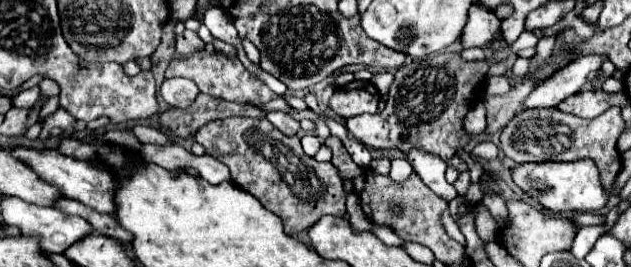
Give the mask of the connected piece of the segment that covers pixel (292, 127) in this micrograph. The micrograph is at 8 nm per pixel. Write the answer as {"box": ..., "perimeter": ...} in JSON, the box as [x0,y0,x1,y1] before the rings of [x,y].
{"box":[267,111,299,135],"perimeter":[[[269,111],[267,119],[285,135],[295,135],[299,131],[299,123],[283,111]]]}

